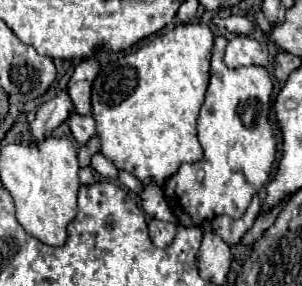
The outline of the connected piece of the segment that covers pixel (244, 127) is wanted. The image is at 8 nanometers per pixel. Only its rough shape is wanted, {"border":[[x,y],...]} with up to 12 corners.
{"border":[[215,37],[201,162],[163,186],[183,226],[243,216],[277,142],[263,66]]}

